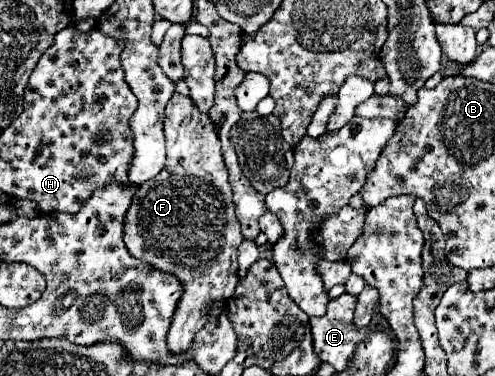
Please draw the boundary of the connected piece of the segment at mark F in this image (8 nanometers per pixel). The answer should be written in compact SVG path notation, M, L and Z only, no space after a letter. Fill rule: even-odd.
M174 93L166 105L164 133L168 153L166 165L160 175L156 175L156 183L140 185L140 189L132 197L132 205L124 217L124 243L132 257L146 261L158 271L172 273L182 283L184 293L172 317L166 343L172 355L184 355L190 349L196 333L208 323L212 303L228 301L234 295L238 283L238 247L244 237L234 213L232 187L228 183L228 171L222 161L220 139L210 117L202 113L188 95Z

